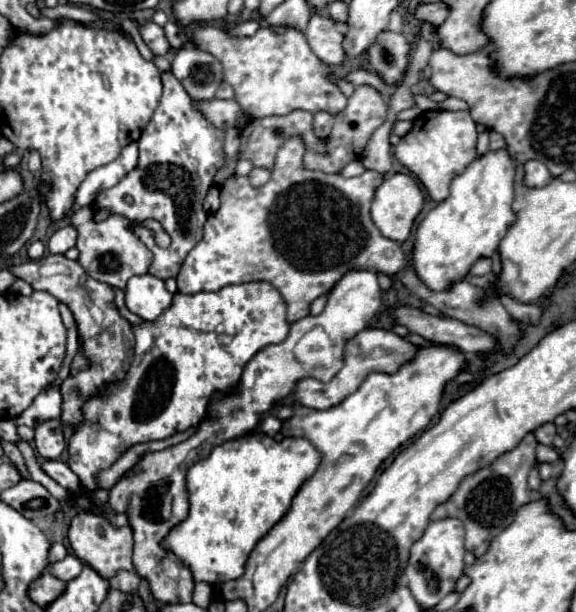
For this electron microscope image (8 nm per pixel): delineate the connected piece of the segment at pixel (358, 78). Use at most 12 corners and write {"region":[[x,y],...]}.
{"region":[[365,69],[351,71],[345,81],[385,89],[377,73]]}

